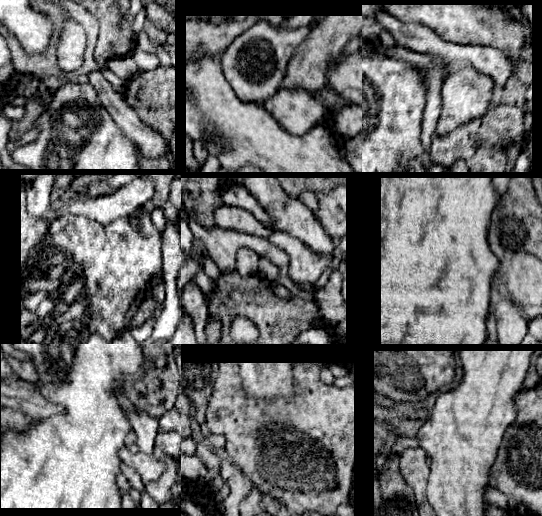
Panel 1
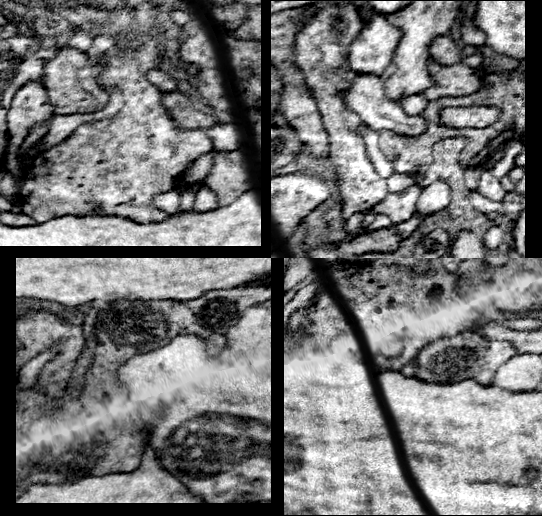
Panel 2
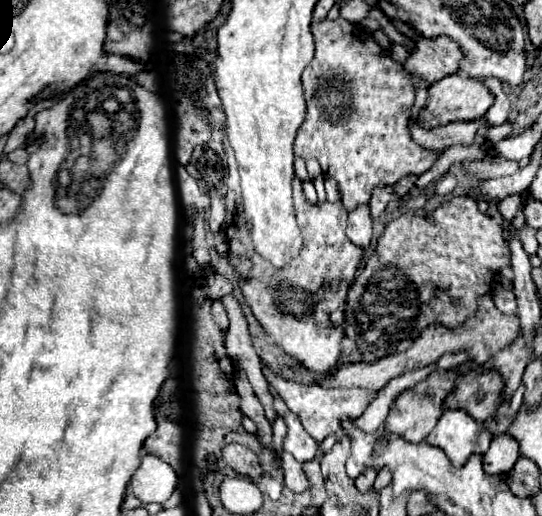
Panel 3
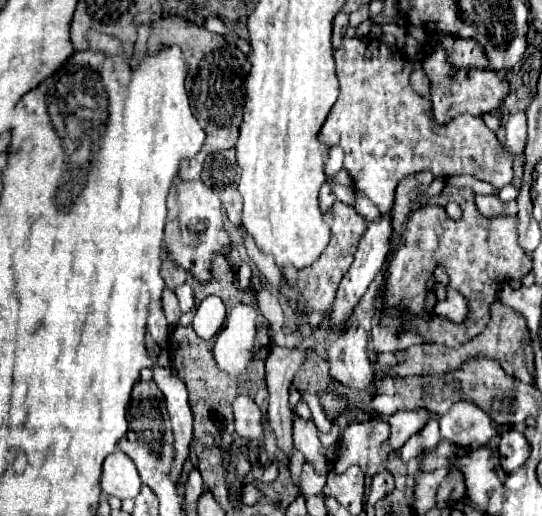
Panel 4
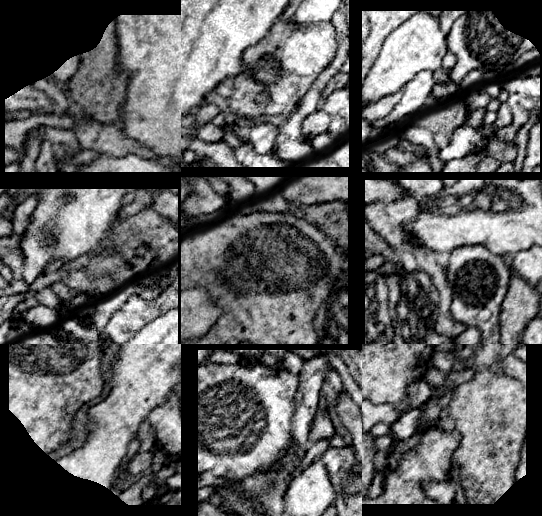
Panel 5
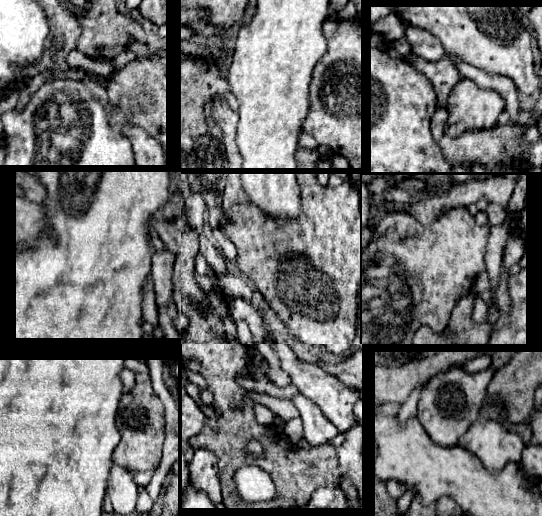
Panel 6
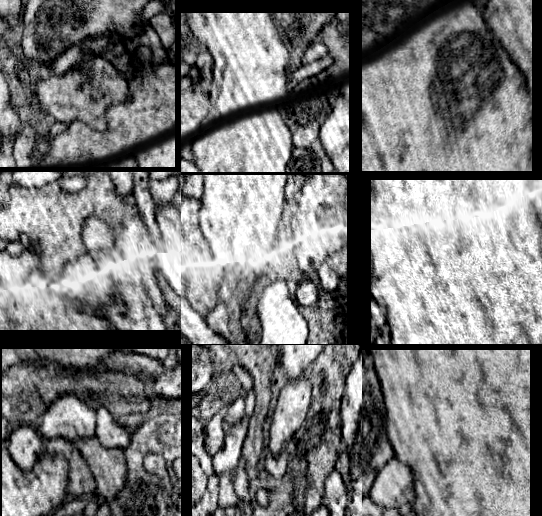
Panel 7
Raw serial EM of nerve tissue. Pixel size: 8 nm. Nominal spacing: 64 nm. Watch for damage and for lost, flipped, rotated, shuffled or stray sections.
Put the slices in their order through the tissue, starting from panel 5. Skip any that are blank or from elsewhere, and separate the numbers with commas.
5, 1, 6, 3, 2, 4, 7

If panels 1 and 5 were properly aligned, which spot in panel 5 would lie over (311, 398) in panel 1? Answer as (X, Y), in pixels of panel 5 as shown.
(250, 318)

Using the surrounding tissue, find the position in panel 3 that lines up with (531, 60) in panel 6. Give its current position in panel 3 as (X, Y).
(519, 61)

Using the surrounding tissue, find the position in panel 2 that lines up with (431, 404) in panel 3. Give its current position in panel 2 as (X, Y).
(348, 80)

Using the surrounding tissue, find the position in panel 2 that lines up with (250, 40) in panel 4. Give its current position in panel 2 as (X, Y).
(84, 298)

